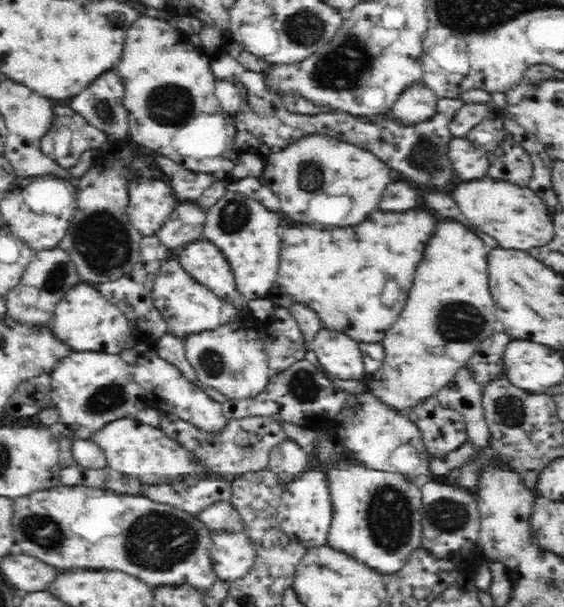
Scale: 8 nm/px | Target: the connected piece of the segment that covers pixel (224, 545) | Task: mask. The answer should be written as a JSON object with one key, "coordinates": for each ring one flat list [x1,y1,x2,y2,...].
{"coordinates":[[213,532,212,563,217,575,225,582,246,577,255,565,257,550,243,532]]}

